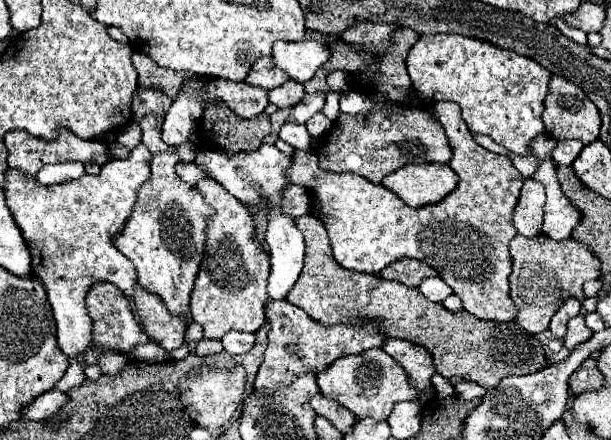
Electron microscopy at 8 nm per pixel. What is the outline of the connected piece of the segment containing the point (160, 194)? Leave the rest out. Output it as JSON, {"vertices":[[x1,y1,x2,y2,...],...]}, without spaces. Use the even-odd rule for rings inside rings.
{"vertices":[[170,145,166,153,152,155,150,179,140,187,132,213,124,229,114,239,114,247,134,263,138,283,148,293,158,295,174,317,182,317,190,325,190,293,204,257,204,229,208,219,214,215,214,209,204,201,196,187,190,187,176,175,174,165,178,161,176,145]]}

